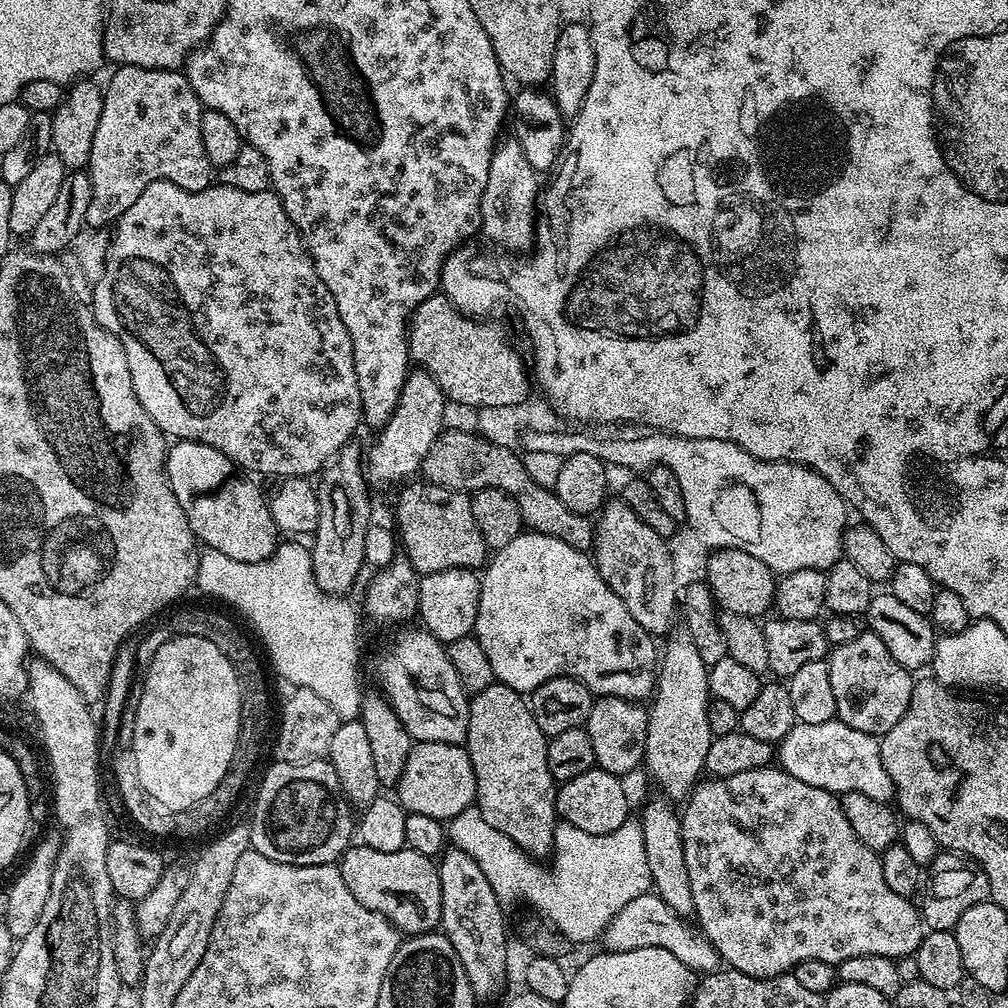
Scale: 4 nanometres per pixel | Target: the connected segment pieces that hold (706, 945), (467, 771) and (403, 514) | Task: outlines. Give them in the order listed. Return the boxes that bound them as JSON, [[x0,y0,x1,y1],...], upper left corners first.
[[602,890,722,974],[394,742,476,822],[394,482,490,574]]

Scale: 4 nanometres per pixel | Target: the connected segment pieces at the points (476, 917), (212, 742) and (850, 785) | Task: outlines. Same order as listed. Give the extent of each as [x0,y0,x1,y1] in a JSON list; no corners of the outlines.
[[438,847,508,1002],[130,636,240,811],[774,718,893,804]]

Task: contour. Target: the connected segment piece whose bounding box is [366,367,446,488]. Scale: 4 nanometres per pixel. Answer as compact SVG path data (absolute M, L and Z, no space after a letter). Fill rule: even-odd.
M413 367L402 386L398 406L383 428L379 429L372 449L366 452L366 475L369 485L384 488L387 484L399 485L421 471L426 454L434 446L440 433L445 431L443 424L443 406L446 397L438 382L423 368ZM400 480L400 481L399 481Z

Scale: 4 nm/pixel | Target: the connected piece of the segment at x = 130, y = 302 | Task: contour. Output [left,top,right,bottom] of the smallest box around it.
[96,180,361,478]

